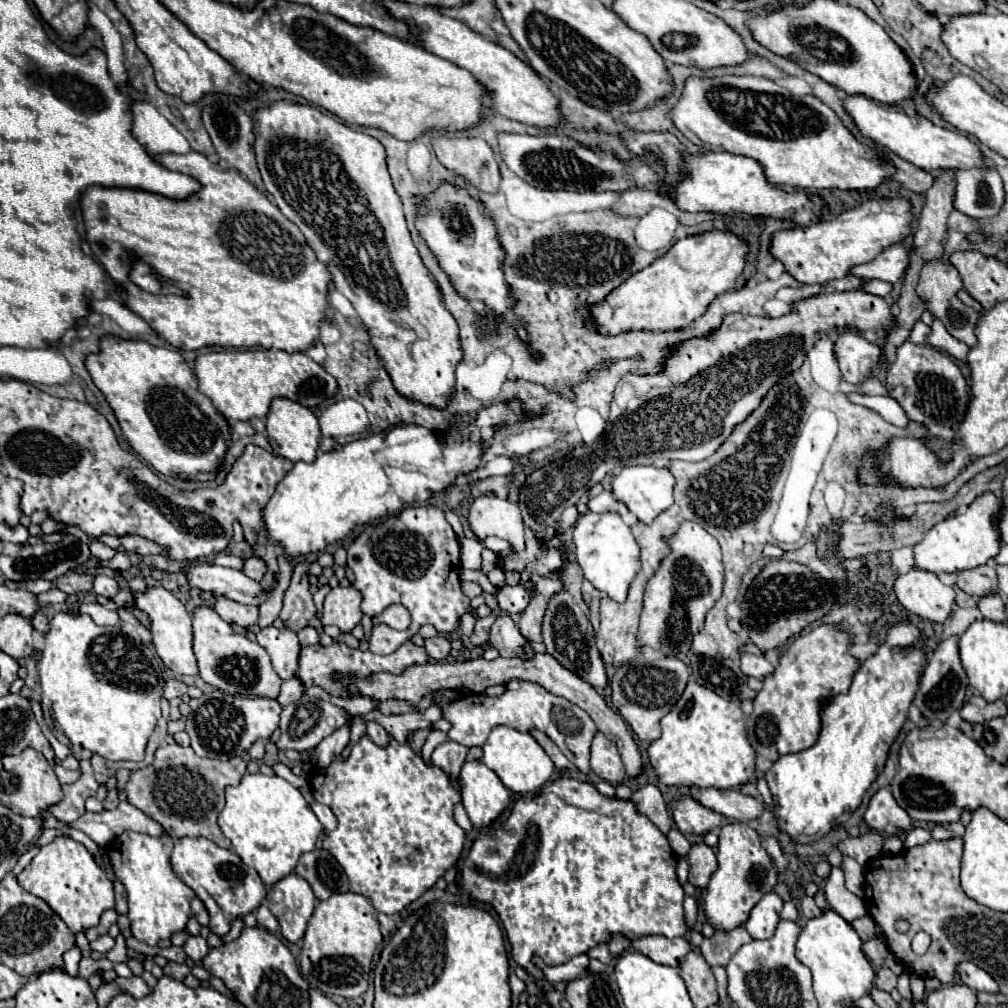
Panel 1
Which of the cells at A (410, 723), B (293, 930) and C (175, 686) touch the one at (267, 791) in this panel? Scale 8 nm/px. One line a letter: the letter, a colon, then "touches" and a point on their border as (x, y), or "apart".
A: apart
B: touches (281, 879)
C: apart

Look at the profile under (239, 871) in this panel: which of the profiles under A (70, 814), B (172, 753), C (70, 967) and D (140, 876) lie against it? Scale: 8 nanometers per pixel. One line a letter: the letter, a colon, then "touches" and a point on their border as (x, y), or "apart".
A: apart
B: touches (208, 839)
C: apart
D: touches (176, 874)

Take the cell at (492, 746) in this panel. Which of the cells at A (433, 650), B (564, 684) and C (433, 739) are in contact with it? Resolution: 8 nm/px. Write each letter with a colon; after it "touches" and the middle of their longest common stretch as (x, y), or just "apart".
A: apart
B: apart
C: apart

